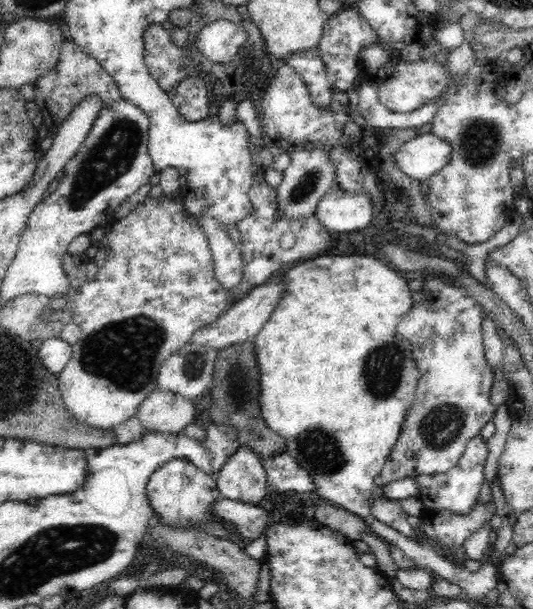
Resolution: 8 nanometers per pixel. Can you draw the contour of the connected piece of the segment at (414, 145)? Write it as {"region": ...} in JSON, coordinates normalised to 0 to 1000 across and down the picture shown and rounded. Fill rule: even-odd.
{"region":[[[809,217],[762,232],[735,255],[737,264],[760,287],[795,299],[844,263],[848,238]]]}

